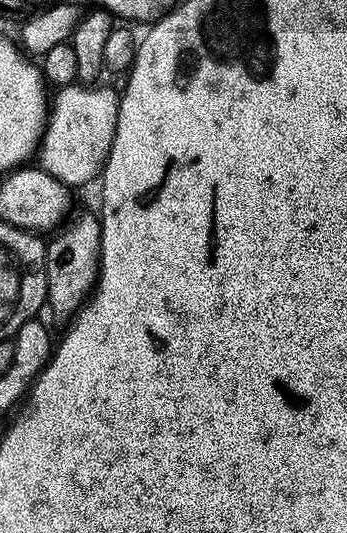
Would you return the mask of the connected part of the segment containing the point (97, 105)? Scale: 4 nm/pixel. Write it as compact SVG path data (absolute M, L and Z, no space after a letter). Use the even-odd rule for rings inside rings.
M73 82L61 87L53 100L51 97L50 111L38 140L39 167L58 182L69 186L88 184L95 176L97 179L101 175L108 151L112 148L112 139L116 137L120 109L117 89L91 88L88 84L80 83Z

